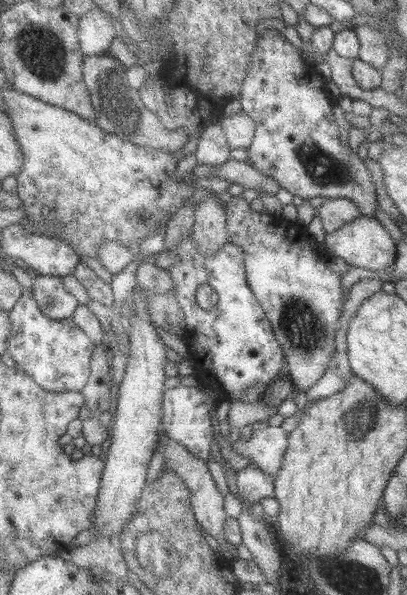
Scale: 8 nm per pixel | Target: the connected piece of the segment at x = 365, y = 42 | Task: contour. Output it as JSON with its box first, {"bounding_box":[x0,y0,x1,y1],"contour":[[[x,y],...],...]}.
{"bounding_box":[354,24,389,71],"contour":[[[368,24],[357,25],[354,28],[360,42],[359,59],[382,71],[389,61],[389,46],[385,36],[377,27]]]}

